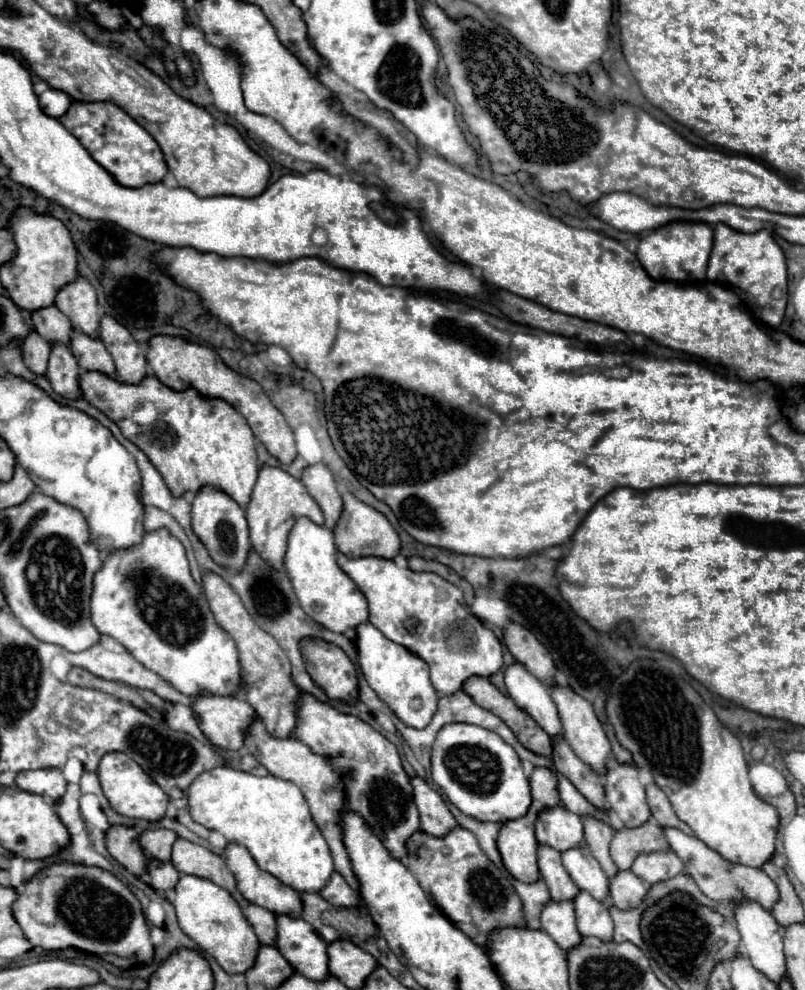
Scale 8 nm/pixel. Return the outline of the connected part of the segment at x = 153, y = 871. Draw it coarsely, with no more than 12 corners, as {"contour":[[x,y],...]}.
{"contour":[[149,858],[151,886],[161,892],[175,888],[179,872],[171,862]]}

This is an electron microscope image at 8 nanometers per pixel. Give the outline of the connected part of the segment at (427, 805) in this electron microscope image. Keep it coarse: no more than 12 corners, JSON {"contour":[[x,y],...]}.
{"contour":[[411,778],[421,830],[445,836],[457,826],[441,794]]}

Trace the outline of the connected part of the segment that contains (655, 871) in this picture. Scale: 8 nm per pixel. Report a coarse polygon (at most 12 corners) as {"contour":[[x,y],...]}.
{"contour":[[673,850],[635,858],[631,872],[649,884],[683,872]]}

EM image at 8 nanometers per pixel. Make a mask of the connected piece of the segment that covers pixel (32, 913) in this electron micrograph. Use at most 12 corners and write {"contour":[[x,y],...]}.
{"contour":[[45,866],[11,912],[43,950],[149,964],[139,900],[97,866]]}

